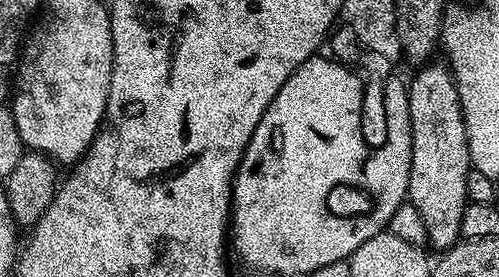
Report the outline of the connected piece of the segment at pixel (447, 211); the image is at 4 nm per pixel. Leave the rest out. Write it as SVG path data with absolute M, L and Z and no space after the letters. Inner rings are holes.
M425 64L420 67L421 70L412 79L408 79L407 85L409 87L409 111L411 112L411 172L409 173L409 193L407 200L419 212L419 216L423 216L423 224L427 227L427 236L429 237L428 245L434 246L437 252L444 252L450 250L461 238L459 232L459 224L463 224L463 212L469 202L467 196L467 176L471 169L469 160L469 145L467 144L467 128L465 127L465 117L461 111L461 101L459 100L459 92L457 91L457 82L453 79L452 74L444 65L433 66L434 64Z

